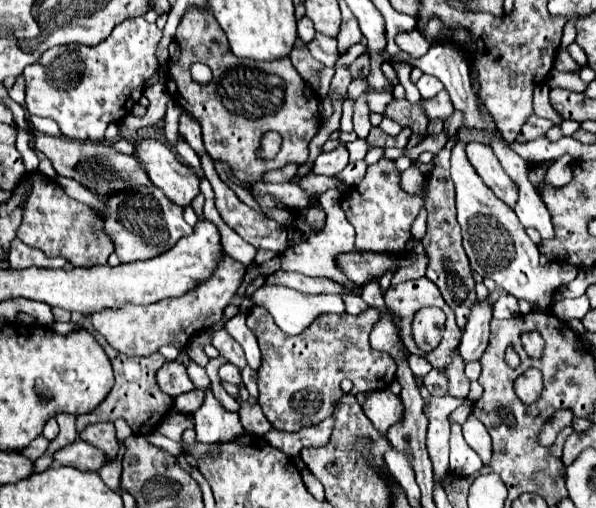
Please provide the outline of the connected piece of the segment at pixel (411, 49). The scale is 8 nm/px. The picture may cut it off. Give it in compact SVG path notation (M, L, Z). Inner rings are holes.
M404 31L396 35L396 45L408 53L412 53L412 57L420 57L428 51L428 43L426 39L418 33L418 31Z

